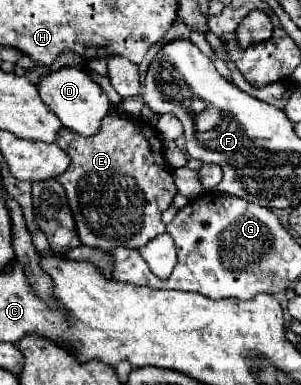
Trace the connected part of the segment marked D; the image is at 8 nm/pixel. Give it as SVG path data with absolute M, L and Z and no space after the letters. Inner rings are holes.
M63 66L57 72L49 72L43 74L37 82L37 90L41 100L57 114L57 118L61 120L63 126L75 130L77 134L83 136L91 136L99 130L101 118L109 112L111 102L109 98L103 94L103 90L91 80L91 76L81 70L81 68L73 68L73 66Z

